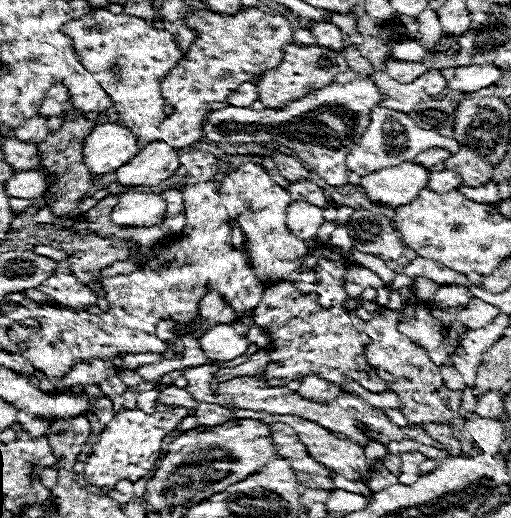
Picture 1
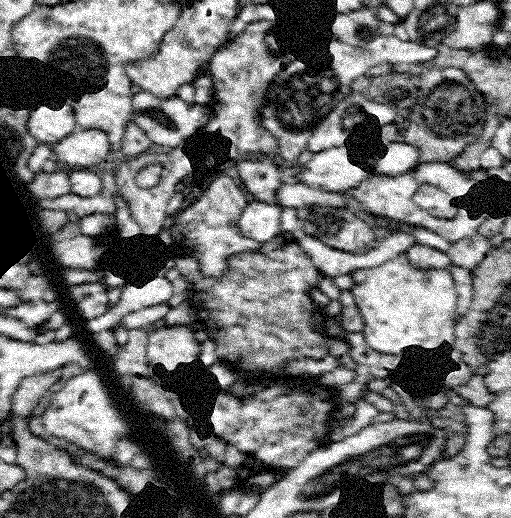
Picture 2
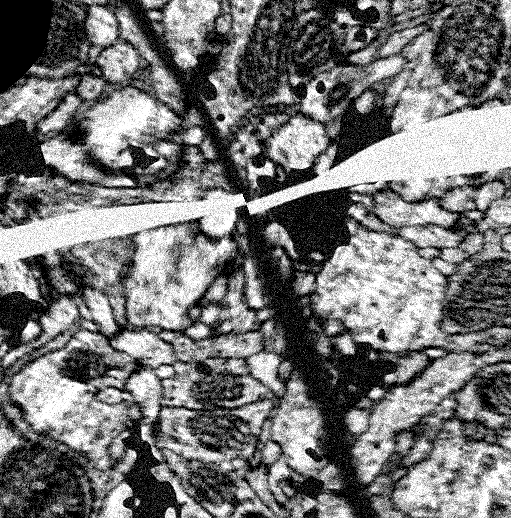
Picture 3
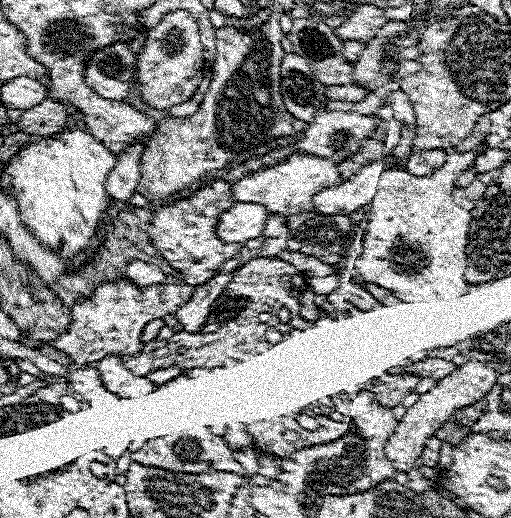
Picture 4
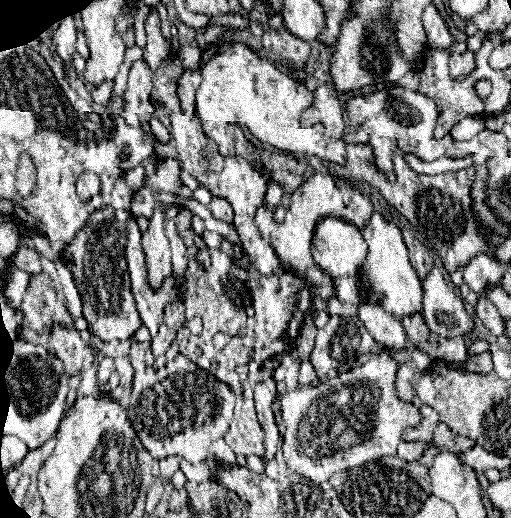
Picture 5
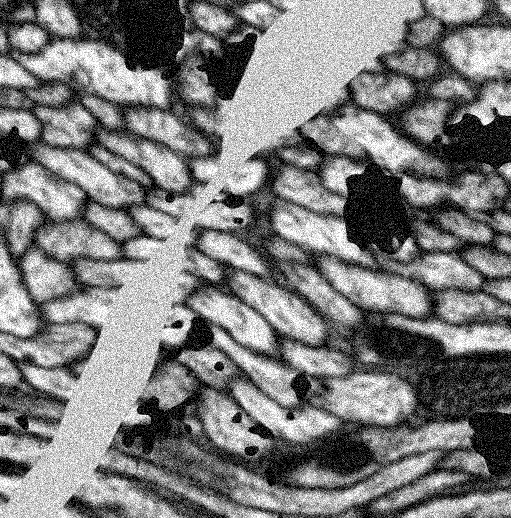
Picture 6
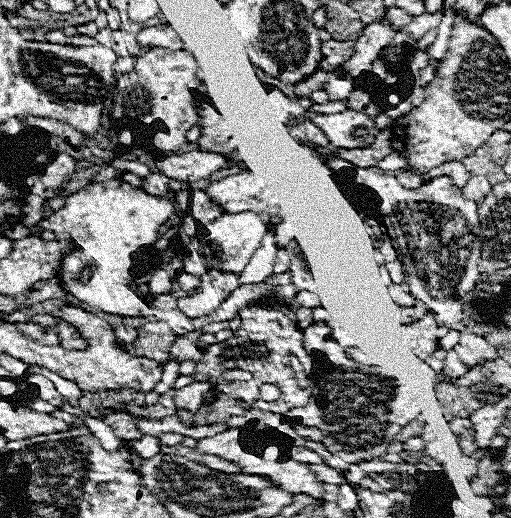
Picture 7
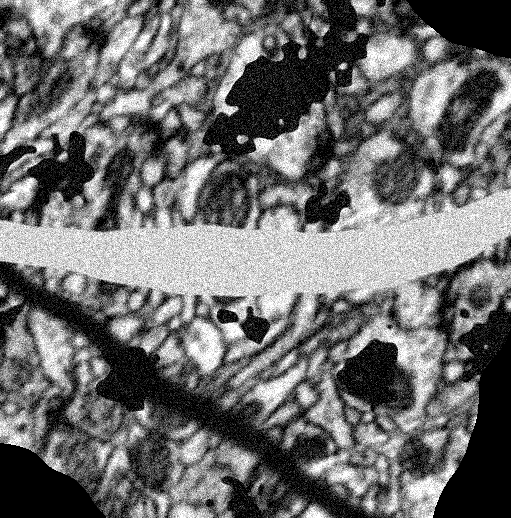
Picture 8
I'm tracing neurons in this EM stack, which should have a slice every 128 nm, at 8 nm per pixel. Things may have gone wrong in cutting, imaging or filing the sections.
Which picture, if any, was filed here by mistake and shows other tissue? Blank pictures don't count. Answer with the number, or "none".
6

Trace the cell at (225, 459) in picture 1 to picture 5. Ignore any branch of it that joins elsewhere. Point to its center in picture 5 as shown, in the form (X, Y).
(150, 304)

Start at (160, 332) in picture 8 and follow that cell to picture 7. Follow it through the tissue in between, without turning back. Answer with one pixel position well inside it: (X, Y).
(306, 299)

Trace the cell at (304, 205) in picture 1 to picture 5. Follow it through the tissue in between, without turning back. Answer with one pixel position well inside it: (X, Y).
(335, 248)

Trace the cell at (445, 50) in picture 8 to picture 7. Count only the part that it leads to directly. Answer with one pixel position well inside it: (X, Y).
(12, 127)

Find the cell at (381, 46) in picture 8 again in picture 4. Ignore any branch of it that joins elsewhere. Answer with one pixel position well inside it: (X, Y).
(21, 93)

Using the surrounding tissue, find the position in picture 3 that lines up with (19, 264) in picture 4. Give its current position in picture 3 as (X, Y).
(61, 182)

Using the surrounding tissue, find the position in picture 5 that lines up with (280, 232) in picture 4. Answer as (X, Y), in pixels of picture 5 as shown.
(342, 301)

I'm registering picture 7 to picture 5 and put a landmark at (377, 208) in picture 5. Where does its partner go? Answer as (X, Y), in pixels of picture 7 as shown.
(222, 189)

